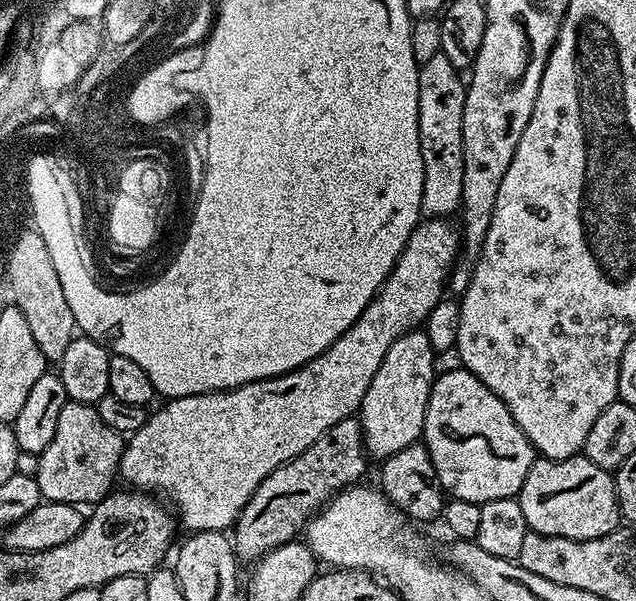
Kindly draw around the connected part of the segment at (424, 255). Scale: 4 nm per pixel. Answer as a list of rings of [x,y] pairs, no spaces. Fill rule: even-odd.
[[[446,219],[427,220],[416,226],[413,234],[409,234],[409,242],[405,242],[405,250],[401,250],[401,258],[397,258],[389,278],[380,286],[369,306],[365,306],[361,318],[357,318],[357,322],[353,322],[353,326],[349,326],[349,330],[345,330],[345,334],[341,334],[341,338],[317,358],[283,376],[249,382],[245,386],[227,388],[224,392],[176,396],[168,399],[164,408],[152,411],[145,426],[130,433],[126,441],[118,479],[124,480],[127,483],[124,485],[132,489],[154,494],[166,501],[178,523],[182,527],[184,524],[188,533],[230,529],[249,498],[253,498],[253,490],[257,490],[277,466],[297,458],[297,454],[313,446],[325,430],[358,413],[365,390],[369,390],[369,382],[373,382],[373,374],[377,374],[381,362],[385,362],[385,354],[389,354],[389,346],[405,333],[418,329],[422,325],[419,323],[438,306],[443,291],[448,291],[451,269],[461,252],[460,233],[456,225],[454,228],[447,223],[451,222]]]

